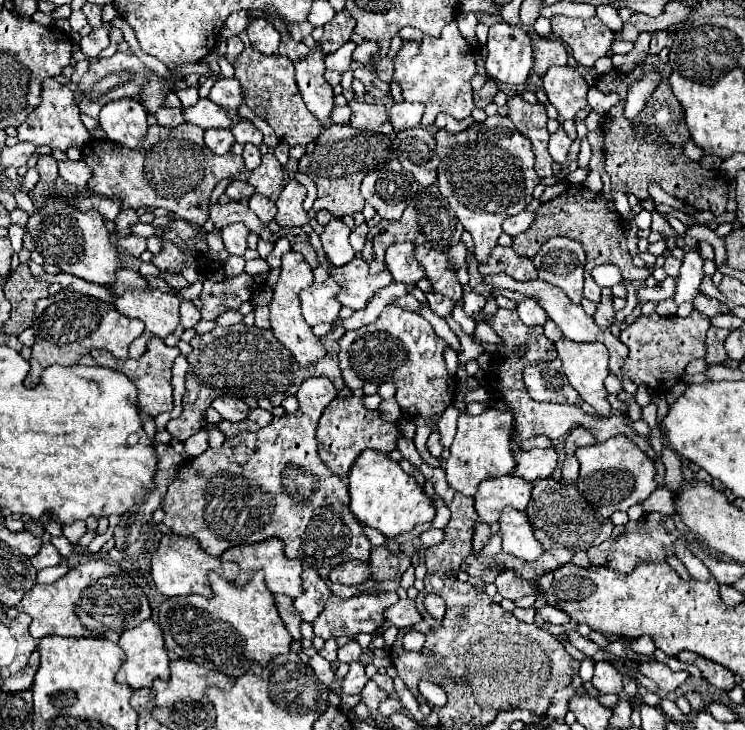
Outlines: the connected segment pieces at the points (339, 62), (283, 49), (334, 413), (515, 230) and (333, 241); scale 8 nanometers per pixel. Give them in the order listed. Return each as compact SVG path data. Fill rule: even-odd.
M346 42L338 52L332 52L332 54L326 54L324 58L324 64L328 70L338 70L340 74L346 70L346 66L352 62L352 52L354 52L356 44L354 42Z
M282 36L282 44L280 44L276 54L278 56L286 56L292 62L296 62L296 60L308 56L308 46L304 46L302 42L296 42L292 36Z
M338 396L338 398L334 398L326 406L326 410L324 410L322 418L320 418L320 424L318 424L318 434L316 434L316 438L318 438L318 454L324 460L324 464L334 474L338 474L340 478L348 476L350 466L354 464L356 456L362 450L372 448L372 450L390 454L392 450L396 450L396 444L402 438L402 432L394 422L384 420L378 410L368 410L362 404L362 400L364 400L362 396L350 396L350 398L340 398Z
M522 212L522 214L516 214L516 216L510 216L506 218L506 222L502 224L502 230L510 236L518 236L522 232L526 232L530 228L530 224L534 222L534 214L532 212Z
M332 218L324 226L324 232L320 234L322 246L334 266L344 266L350 260L354 260L354 250L348 242L348 236L350 236L350 228L340 218Z

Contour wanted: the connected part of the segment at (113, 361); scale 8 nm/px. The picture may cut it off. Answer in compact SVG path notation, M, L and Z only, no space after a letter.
M154 336L154 338L150 338L150 342L148 342L146 354L144 354L142 358L138 358L138 360L132 360L132 358L128 358L128 360L118 360L118 358L114 358L110 352L106 352L106 350L94 350L94 352L90 352L90 354L92 354L94 360L98 362L98 366L116 368L118 372L122 372L124 376L128 376L128 378L132 380L132 384L138 388L138 408L140 408L144 414L156 418L158 414L172 410L172 406L174 406L172 400L174 400L174 398L172 398L172 384L170 384L172 374L170 374L170 370L172 370L174 358L180 356L180 350L178 350L176 346L174 346L174 348L168 348L168 346L162 342L162 338Z

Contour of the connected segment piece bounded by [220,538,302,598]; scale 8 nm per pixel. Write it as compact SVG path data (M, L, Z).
M268 538L258 544L238 544L220 556L222 562L236 562L246 572L264 570L266 586L274 594L296 598L302 592L302 562L290 560L278 538Z

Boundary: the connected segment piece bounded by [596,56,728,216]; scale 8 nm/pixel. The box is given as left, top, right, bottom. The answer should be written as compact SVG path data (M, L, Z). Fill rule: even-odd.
M648 56L642 64L636 66L630 74L624 72L606 72L598 78L596 88L604 94L616 92L620 96L618 104L614 104L602 118L602 132L604 132L604 170L610 176L610 188L618 192L630 192L634 194L640 202L648 200L648 186L650 184L660 184L660 188L674 198L684 200L686 204L694 206L696 210L710 210L712 214L722 214L726 212L728 203L728 181L725 174L719 169L707 171L698 162L690 160L682 154L682 144L684 140L690 138L686 126L684 126L684 114L680 102L674 98L672 88L670 88L669 77L672 67L668 63L663 63ZM652 68L662 68L660 72L660 84L652 92L652 96L646 100L646 108L642 110L640 118L636 122L628 122L622 118L622 108L626 102L626 92L628 88L638 82L646 72Z

